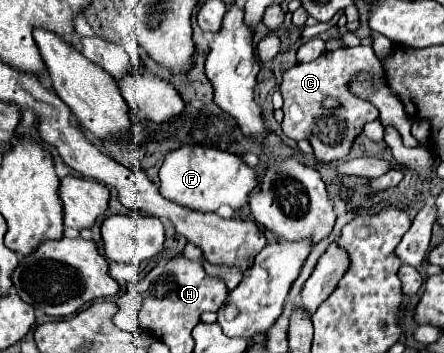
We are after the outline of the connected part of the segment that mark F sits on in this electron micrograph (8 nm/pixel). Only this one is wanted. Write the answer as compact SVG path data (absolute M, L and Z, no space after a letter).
M185 145L167 153L165 163L159 169L159 181L159 191L165 199L201 213L217 211L221 203L227 203L233 211L239 211L249 203L251 191L259 185L255 169L249 167L241 157L199 145Z

